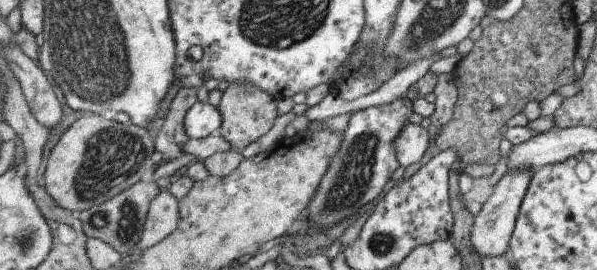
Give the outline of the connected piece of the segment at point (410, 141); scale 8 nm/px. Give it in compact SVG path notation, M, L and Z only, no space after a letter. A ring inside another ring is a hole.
M408 122L406 127L401 131L401 136L397 137L397 154L403 167L418 163L426 157L426 151L430 147L431 131L424 125Z

